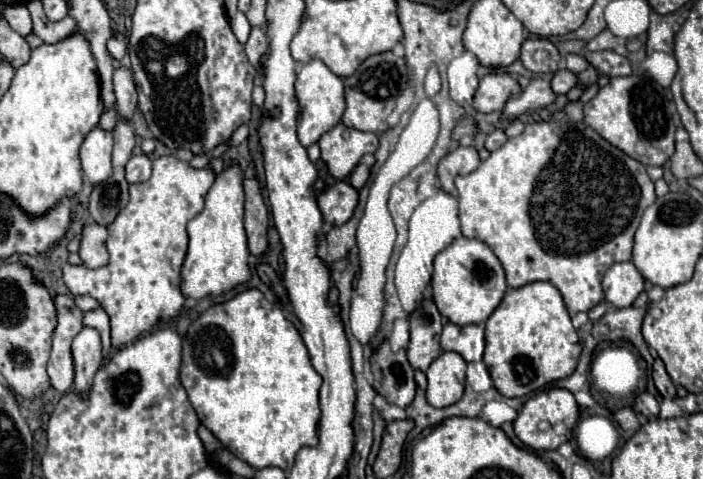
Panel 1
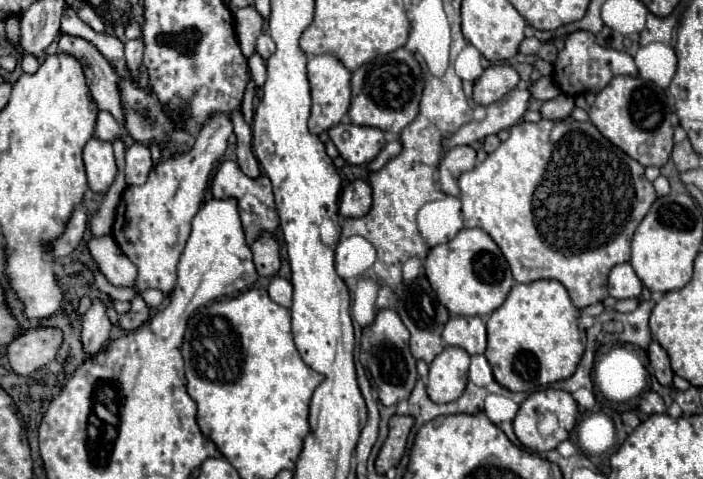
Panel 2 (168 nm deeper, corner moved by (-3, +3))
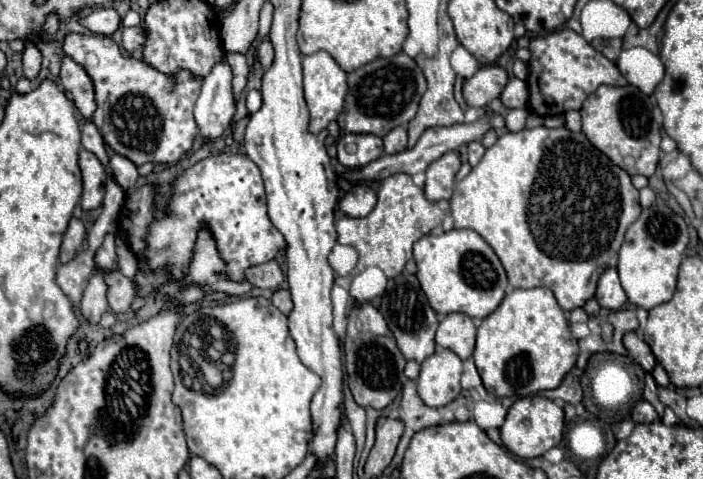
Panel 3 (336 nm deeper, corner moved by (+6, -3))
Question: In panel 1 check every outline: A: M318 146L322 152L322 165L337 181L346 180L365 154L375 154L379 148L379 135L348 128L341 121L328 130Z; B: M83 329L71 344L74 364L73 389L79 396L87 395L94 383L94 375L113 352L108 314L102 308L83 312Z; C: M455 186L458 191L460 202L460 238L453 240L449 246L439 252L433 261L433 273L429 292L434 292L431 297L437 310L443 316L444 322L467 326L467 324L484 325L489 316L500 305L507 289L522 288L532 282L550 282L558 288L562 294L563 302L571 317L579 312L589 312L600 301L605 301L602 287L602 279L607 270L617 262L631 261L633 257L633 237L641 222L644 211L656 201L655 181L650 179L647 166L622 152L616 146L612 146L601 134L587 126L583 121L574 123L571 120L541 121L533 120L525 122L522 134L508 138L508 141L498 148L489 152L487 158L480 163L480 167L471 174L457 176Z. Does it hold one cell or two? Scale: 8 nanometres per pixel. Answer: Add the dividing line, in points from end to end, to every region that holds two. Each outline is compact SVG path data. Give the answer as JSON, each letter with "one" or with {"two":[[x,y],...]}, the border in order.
{"A":"one","B":{"two":[[84,328],[86,326],[93,327],[99,333],[102,357],[104,359]]},"C":{"two":[[463,236],[479,239],[487,245],[501,263],[508,287]]}}

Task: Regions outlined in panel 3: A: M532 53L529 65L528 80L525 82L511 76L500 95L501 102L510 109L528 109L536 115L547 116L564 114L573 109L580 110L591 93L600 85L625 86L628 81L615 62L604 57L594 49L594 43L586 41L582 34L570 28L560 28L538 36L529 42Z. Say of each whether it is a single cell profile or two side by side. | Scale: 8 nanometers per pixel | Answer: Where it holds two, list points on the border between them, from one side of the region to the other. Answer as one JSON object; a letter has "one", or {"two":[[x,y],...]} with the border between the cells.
{"A":{"two":[[525,82],[528,89],[528,108]]}}

